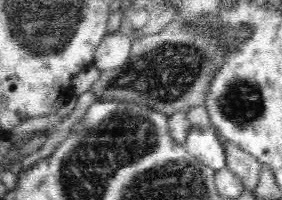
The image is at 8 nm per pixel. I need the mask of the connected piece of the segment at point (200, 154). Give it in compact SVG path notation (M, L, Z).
M192 128L184 145L189 155L197 157L204 165L216 171L227 168L227 155L218 139L218 133L210 128Z

